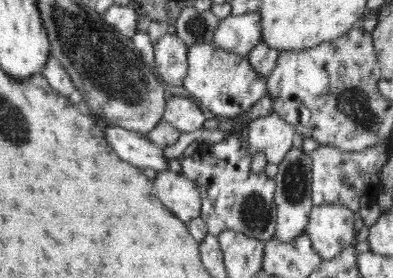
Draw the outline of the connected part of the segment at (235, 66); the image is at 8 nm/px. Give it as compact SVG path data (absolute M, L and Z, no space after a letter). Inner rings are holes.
M209 41L188 47L186 59L188 71L183 86L199 108L209 116L218 119L220 116L239 116L259 104L267 94L265 77L251 67L248 55L237 55L235 51L229 51L227 48L215 47L215 44Z

